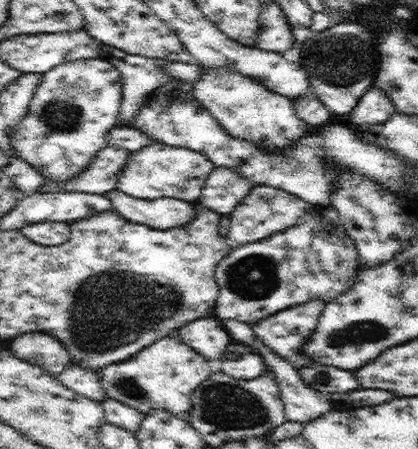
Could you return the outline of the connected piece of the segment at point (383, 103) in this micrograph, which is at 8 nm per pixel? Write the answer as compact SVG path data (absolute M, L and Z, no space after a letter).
M376 86L369 88L360 99L359 106L349 113L349 122L359 125L381 124L397 112L391 96Z

